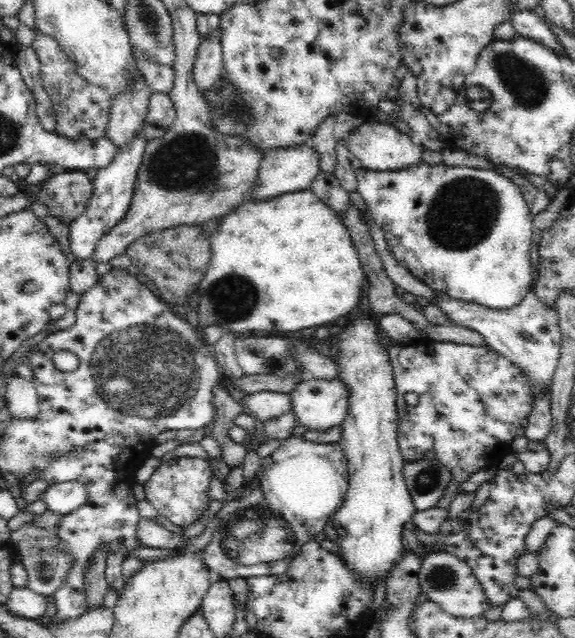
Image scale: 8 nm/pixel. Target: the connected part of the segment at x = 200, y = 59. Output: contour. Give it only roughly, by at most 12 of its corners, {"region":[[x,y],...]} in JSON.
{"region":[[220,28],[202,37],[193,76],[200,92],[223,73]]}

